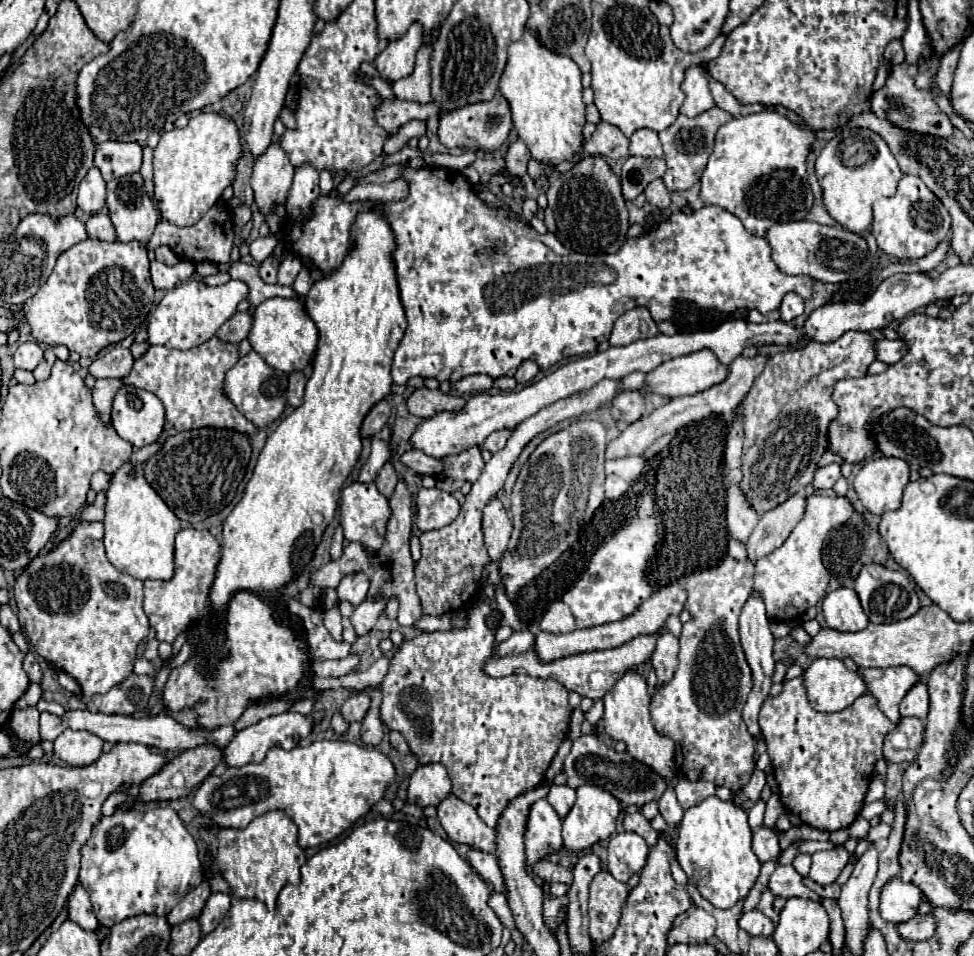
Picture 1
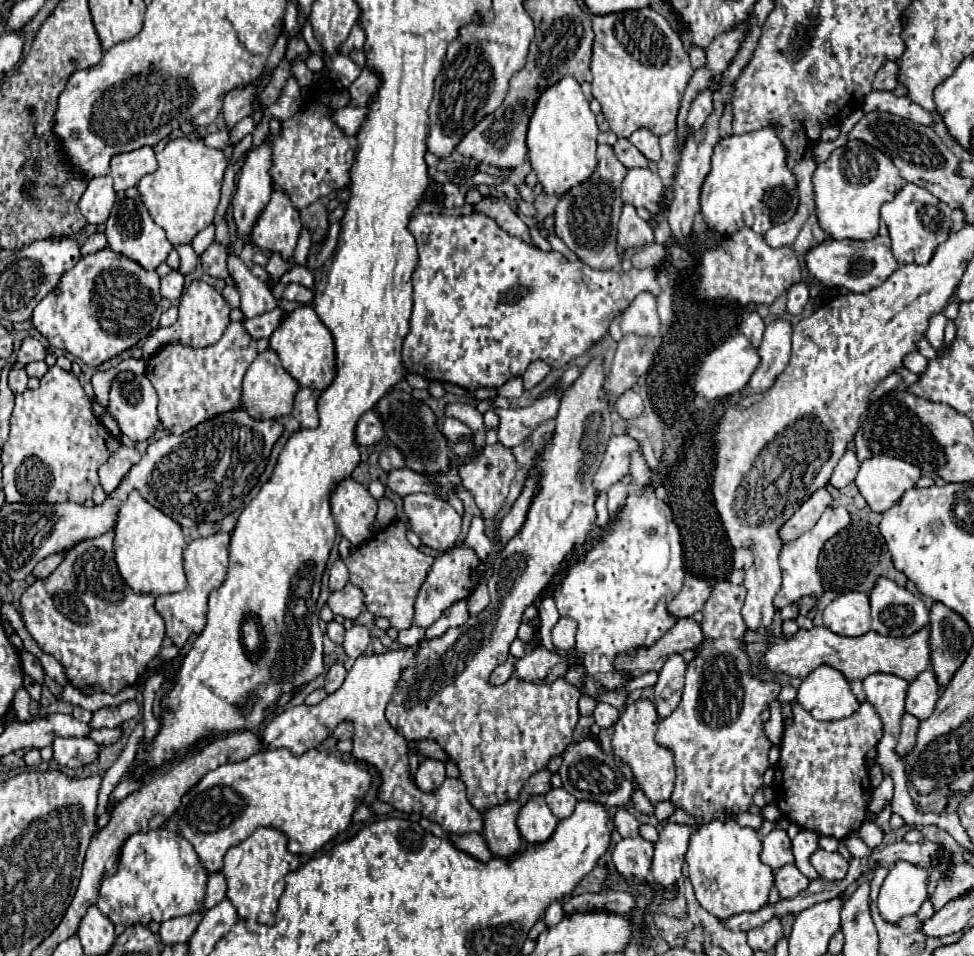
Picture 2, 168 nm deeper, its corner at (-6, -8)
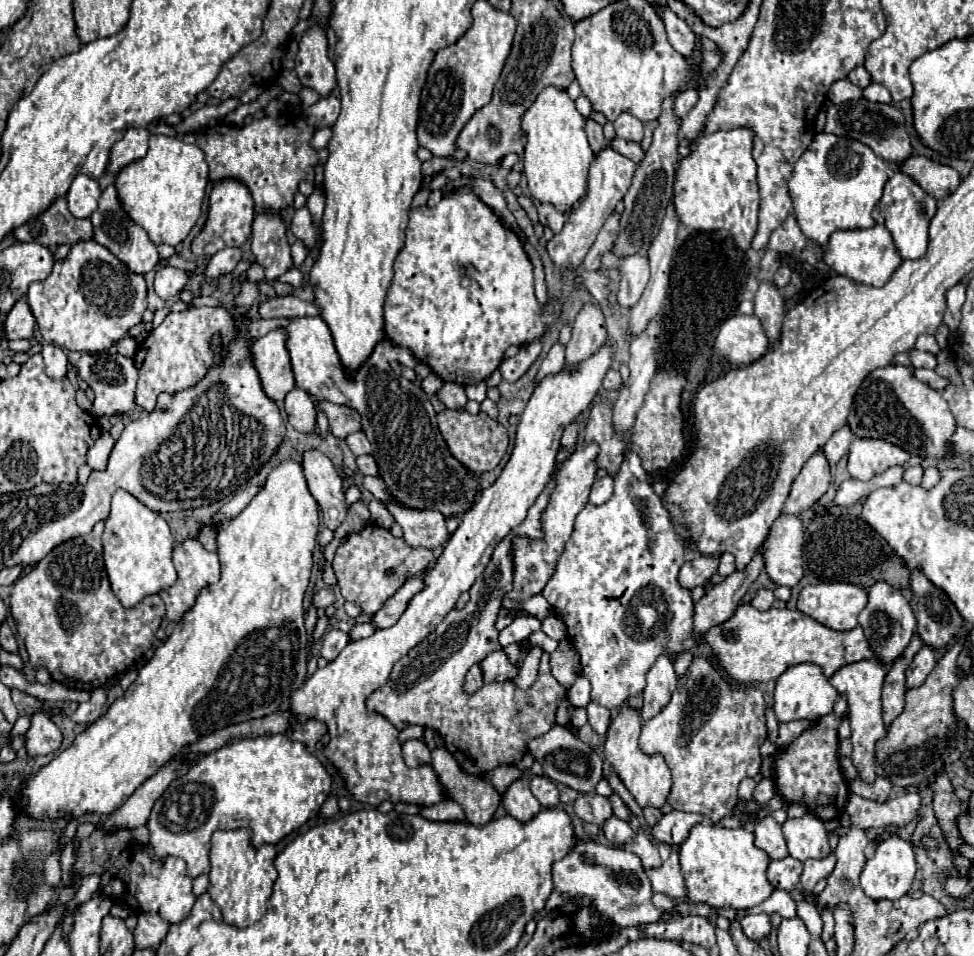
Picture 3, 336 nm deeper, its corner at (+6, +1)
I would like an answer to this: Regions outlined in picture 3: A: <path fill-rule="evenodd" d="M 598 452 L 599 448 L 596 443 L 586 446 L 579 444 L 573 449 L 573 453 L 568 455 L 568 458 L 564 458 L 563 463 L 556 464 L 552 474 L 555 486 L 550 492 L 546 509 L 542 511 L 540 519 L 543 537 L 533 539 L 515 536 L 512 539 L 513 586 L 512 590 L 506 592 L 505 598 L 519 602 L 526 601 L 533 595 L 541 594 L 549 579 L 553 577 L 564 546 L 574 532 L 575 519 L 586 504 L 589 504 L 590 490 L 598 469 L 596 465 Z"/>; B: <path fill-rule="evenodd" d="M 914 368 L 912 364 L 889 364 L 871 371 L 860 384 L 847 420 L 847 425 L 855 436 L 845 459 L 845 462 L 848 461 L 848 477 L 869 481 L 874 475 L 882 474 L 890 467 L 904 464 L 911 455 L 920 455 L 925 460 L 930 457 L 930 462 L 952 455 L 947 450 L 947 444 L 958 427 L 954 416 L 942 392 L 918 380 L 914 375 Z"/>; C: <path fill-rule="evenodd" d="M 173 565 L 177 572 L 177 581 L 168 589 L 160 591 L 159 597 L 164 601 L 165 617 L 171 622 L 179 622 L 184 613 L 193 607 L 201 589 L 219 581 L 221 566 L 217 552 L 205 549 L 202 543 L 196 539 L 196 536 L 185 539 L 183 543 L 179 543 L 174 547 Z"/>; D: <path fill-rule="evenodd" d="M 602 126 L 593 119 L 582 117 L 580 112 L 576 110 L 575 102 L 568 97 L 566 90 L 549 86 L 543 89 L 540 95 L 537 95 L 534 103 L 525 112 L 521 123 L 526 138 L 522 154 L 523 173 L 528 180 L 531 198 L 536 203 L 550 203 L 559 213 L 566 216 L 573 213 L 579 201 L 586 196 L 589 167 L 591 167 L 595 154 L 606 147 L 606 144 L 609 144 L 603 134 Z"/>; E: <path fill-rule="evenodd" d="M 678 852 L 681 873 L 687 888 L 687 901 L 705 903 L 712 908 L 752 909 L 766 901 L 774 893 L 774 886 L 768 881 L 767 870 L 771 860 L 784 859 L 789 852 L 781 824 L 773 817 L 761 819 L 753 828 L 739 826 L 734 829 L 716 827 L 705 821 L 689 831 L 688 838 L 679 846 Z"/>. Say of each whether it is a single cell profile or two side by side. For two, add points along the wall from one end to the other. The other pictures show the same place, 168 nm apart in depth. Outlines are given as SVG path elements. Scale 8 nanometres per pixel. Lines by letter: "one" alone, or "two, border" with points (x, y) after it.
A: one
B: two, border (855, 437), (883, 438), (900, 446), (910, 455)
C: one
D: two, border (585, 118), (584, 132), (589, 147), (594, 154)
E: two, border (752, 829), (754, 843), (771, 859)

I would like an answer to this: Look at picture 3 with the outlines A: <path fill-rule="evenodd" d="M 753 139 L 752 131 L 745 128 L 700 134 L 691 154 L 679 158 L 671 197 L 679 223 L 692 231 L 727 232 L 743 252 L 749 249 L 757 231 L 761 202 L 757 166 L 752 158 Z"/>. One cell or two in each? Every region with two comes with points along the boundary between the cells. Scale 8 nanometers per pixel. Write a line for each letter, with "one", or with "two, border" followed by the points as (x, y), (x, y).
A: one

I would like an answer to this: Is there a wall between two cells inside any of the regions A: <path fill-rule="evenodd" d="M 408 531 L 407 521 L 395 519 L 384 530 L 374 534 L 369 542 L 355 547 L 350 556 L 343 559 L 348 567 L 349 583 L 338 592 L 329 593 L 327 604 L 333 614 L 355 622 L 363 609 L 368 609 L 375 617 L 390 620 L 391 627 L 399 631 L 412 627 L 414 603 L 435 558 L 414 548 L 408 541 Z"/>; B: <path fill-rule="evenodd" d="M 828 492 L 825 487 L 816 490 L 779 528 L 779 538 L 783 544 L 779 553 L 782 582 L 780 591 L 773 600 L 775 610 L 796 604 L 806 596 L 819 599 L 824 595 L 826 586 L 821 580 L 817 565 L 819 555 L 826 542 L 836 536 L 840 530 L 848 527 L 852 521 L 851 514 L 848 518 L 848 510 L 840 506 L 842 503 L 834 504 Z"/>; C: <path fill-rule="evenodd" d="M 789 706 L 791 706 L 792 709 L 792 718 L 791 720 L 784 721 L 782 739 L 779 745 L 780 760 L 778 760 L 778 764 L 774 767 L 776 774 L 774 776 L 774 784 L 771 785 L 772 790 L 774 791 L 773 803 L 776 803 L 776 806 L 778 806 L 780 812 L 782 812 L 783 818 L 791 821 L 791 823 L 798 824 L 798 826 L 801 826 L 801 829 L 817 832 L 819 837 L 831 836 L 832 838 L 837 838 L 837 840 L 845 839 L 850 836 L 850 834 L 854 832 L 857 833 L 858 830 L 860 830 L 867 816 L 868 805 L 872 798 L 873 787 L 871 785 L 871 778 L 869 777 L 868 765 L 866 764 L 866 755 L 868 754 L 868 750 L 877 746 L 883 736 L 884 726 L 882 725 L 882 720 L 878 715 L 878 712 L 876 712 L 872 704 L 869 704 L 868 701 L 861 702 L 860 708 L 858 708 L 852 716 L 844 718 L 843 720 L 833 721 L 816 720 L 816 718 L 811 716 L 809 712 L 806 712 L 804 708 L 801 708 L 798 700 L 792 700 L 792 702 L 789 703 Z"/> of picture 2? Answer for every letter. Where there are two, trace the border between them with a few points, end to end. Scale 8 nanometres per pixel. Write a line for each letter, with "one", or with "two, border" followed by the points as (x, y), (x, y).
A: two, border (349, 583), (353, 583), (363, 591), (365, 608)
B: two, border (833, 504), (821, 514), (813, 526), (783, 545)
C: one

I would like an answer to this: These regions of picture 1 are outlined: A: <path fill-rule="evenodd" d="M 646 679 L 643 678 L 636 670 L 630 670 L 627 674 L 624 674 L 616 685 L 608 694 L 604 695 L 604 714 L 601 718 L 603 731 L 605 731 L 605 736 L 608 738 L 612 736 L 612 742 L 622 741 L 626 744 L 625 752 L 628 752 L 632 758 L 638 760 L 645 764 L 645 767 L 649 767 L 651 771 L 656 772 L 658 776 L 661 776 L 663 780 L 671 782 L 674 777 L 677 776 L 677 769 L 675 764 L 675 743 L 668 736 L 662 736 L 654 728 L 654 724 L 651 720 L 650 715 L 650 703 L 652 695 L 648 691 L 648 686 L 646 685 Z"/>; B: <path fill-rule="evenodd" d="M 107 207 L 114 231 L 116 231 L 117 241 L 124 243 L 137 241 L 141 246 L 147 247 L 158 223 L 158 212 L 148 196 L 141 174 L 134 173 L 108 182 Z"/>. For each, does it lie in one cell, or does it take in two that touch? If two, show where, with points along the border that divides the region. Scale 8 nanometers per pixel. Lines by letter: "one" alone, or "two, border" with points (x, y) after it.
A: one
B: one

